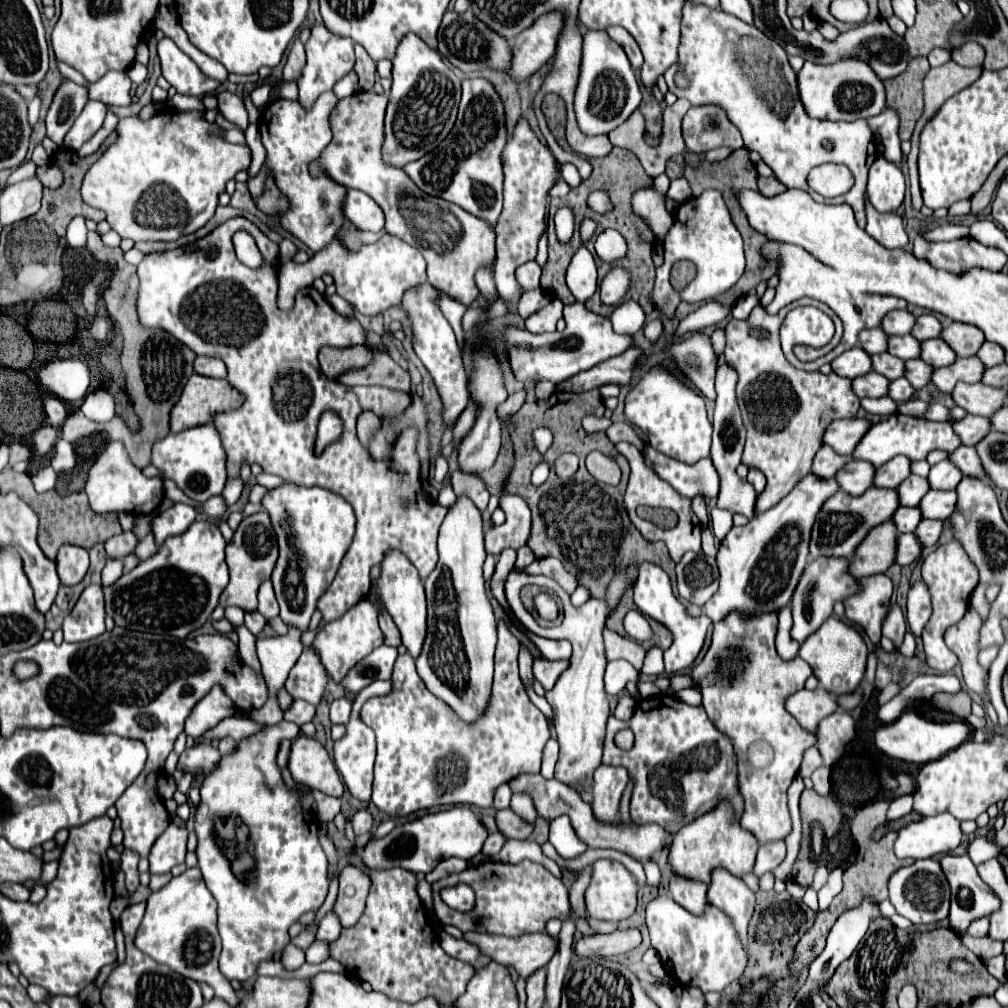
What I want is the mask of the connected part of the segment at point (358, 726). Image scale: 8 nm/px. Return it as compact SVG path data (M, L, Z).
M373 682L369 684L367 688L363 688L355 702L353 702L353 712L351 712L351 720L347 724L347 734L335 742L335 766L345 782L345 786L349 788L349 792L357 798L357 800L369 800L371 798L371 784L373 784L373 762L375 762L375 734L369 726L365 726L359 718L359 712L361 712L361 706L365 700L373 698L373 696L381 696L381 694L387 694L391 690L391 684L389 682Z

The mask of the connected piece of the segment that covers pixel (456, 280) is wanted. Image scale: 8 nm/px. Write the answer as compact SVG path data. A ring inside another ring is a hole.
M357 92L343 98L331 114L333 140L311 166L311 174L317 176L317 172L325 170L335 182L369 194L385 212L385 230L425 254L429 282L461 304L471 304L479 296L473 280L475 270L481 264L495 260L495 226L465 212L457 204L423 194L415 184L411 184L403 170L381 162L385 106L387 96L379 96L375 92ZM407 212L409 216L413 214L413 218L407 220Z

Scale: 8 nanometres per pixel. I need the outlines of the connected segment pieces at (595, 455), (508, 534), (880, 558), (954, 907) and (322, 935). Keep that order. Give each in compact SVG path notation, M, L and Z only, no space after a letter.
M591 452L587 456L587 470L595 480L599 480L603 484L611 484L611 486L619 484L619 478L621 478L619 466L601 452Z
M517 494L501 496L499 506L503 508L507 520L501 526L501 546L519 550L527 544L531 534L531 512L525 500Z
M891 520L873 528L851 558L851 574L867 578L887 572L897 558L897 536L897 526Z
M945 856L939 860L943 866L943 872L951 884L951 914L949 914L949 924L953 930L965 932L967 926L977 920L983 918L987 914L993 914L993 910L999 910L999 898L993 894L993 890L989 890L989 886L985 886L985 882L981 880L981 876L977 874L975 864L971 862L971 858L965 856Z
M329 912L319 928L317 928L317 934L315 934L315 940L321 940L321 942L333 942L339 938L339 932L341 932L341 924L337 922L337 916L333 912Z

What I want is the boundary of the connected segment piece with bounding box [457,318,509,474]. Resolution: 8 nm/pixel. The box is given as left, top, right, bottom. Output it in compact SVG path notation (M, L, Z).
M479 320L475 324L475 328L479 328L479 344L471 350L471 360L473 360L473 370L471 370L471 378L469 378L469 394L471 394L471 402L477 406L477 420L473 424L473 428L469 430L469 434L459 442L457 448L457 462L459 462L459 470L463 474L479 474L489 470L501 450L501 422L497 416L497 406L503 404L507 400L507 390L505 390L505 382L503 382L503 372L499 368L497 362L497 354L493 350L493 346L489 344L487 334L483 332L483 328L489 324L489 320Z

